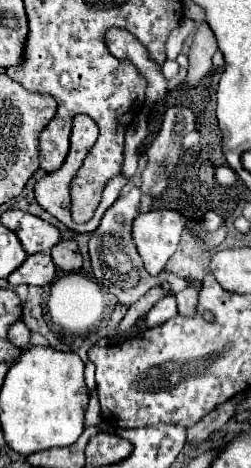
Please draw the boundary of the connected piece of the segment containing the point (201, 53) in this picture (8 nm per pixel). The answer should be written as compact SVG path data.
M206 21L198 23L194 41L190 45L190 65L188 65L188 75L186 75L186 85L194 87L210 69L212 69L212 55L218 49L218 41L212 33L212 29L206 25Z

